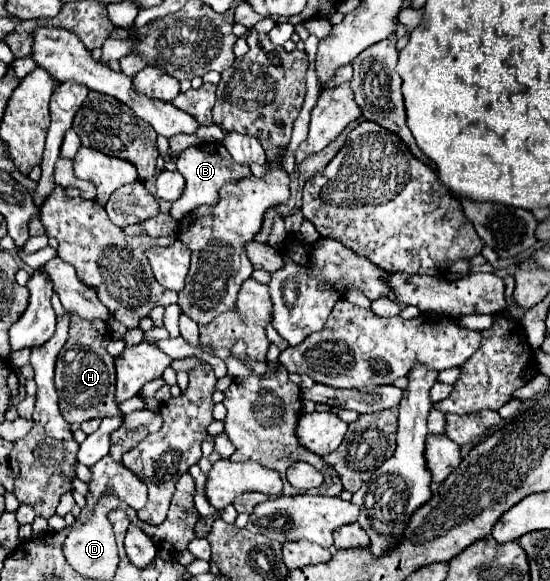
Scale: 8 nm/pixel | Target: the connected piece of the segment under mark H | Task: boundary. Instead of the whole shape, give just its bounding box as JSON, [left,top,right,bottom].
[55,316,119,424]

